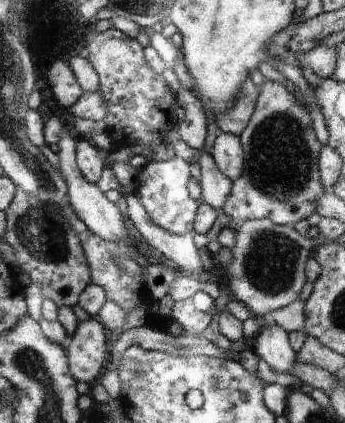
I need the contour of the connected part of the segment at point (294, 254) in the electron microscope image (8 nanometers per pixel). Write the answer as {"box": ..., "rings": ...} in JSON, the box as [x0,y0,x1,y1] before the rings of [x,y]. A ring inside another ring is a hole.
{"box":[225,219,322,317],"rings":[[[249,219],[233,225],[235,244],[232,249],[232,264],[226,266],[225,277],[228,276],[228,287],[231,297],[254,310],[258,317],[269,317],[277,309],[285,308],[301,296],[301,291],[307,284],[305,265],[314,256],[314,249],[322,242],[321,239],[302,237],[293,226],[276,225],[269,219]]]}

